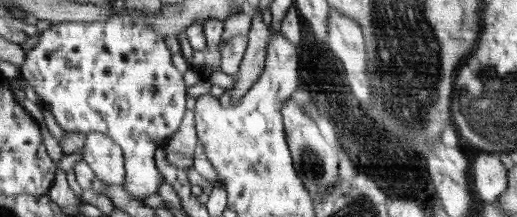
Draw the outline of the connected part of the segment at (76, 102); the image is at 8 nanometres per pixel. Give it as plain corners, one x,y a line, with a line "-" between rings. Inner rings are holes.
118,16
105,21
105,23
87,23
87,22
63,22
60,24
52,24
49,28
40,33
37,44
29,49
25,54
25,63
21,68
21,75
29,83
32,88
38,93
39,97
48,103
48,108
51,110
55,121
66,131
73,133
91,133
99,132
107,134
114,138
120,146
122,146
123,153
126,154
126,183
124,190
135,200
144,201
149,195
155,195
159,185
164,182
164,177
158,170
155,161
155,151
161,143
161,139
171,137
177,129
179,123
185,115
185,83
183,83
183,74
173,66
171,61
171,53
163,41
163,37
159,32
151,31
151,29
143,29
139,25
117,25
113,20
118,20

